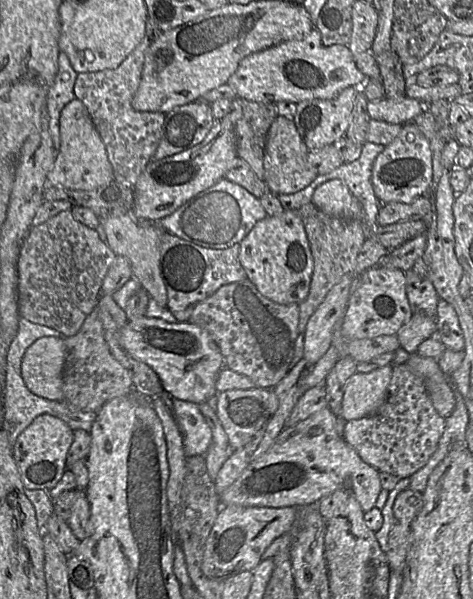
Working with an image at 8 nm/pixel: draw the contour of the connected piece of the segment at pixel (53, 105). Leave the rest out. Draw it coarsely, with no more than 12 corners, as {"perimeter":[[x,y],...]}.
{"perimeter":[[61,52],[46,97],[49,129],[57,150],[59,118],[73,99],[78,73]]}

